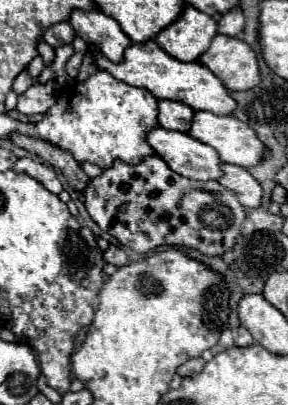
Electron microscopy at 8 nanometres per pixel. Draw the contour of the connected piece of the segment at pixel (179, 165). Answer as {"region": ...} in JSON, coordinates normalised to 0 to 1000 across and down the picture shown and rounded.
{"region":[[[542,316],[535,326],[514,326],[514,351],[625,435],[701,449],[771,440],[771,395],[757,375],[736,360],[688,351],[660,331]]]}

